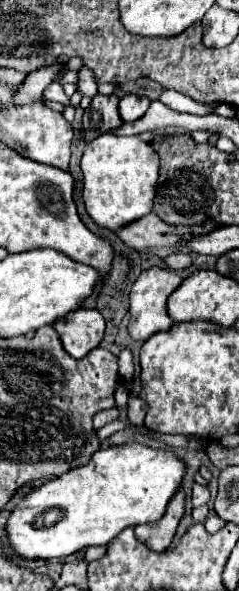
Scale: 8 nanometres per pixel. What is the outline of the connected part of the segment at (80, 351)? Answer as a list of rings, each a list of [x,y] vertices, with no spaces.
[[[85,307],[73,313],[73,321],[67,321],[65,325],[57,323],[53,327],[61,337],[63,349],[73,359],[83,359],[91,349],[101,343],[105,333],[105,319],[97,309]]]

